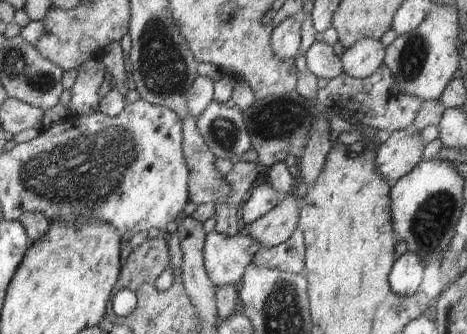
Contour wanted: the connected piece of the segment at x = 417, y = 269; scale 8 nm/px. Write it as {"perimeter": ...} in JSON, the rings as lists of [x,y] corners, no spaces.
{"perimeter":[[[408,250],[395,259],[390,272],[390,287],[398,295],[411,296],[418,292],[422,283],[424,263],[415,253]]]}

